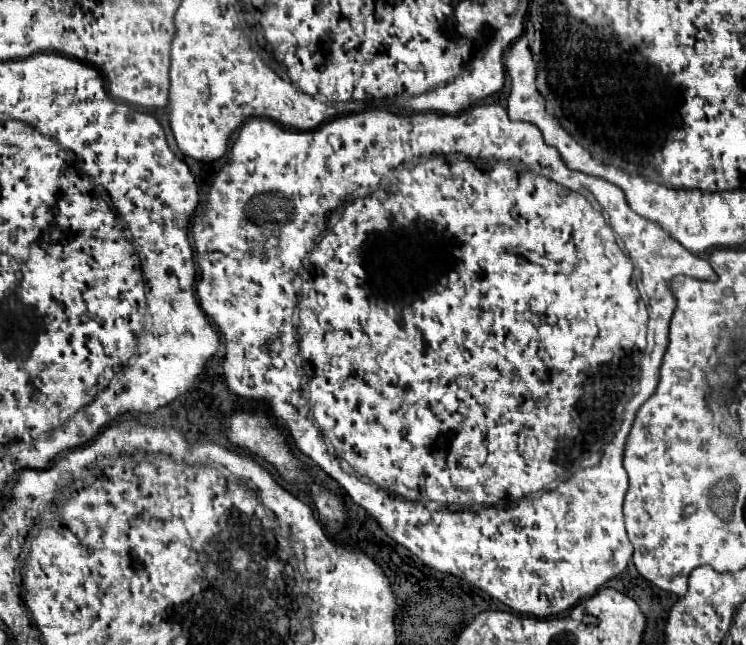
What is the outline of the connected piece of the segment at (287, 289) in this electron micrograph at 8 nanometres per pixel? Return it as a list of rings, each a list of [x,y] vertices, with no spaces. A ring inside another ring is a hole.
[[[493,103],[493,105],[475,105],[475,107],[471,107],[471,109],[467,109],[467,111],[461,111],[461,113],[459,113],[459,115],[447,115],[447,113],[437,113],[437,111],[425,111],[425,113],[391,113],[391,111],[379,111],[379,109],[371,109],[371,111],[365,111],[365,113],[351,113],[351,115],[342,115],[342,116],[338,116],[338,117],[335,117],[335,118],[334,118],[334,119],[333,119],[333,121],[327,121],[327,123],[323,123],[323,125],[321,125],[321,127],[317,127],[317,129],[313,129],[313,131],[291,131],[291,129],[283,129],[283,127],[281,127],[281,125],[277,125],[277,123],[273,123],[273,121],[269,121],[269,119],[249,119],[249,121],[247,121],[247,123],[245,123],[245,125],[243,125],[243,127],[241,127],[241,131],[239,131],[239,137],[237,137],[237,139],[235,139],[235,143],[233,143],[233,145],[231,145],[231,149],[229,149],[229,153],[227,153],[227,159],[225,159],[225,163],[223,163],[223,165],[221,165],[221,169],[219,169],[219,173],[217,173],[217,177],[215,177],[215,181],[213,181],[213,185],[211,185],[211,191],[209,191],[209,199],[207,199],[207,203],[205,203],[205,207],[203,207],[203,211],[201,211],[201,213],[197,213],[197,215],[195,215],[195,217],[193,217],[193,219],[191,219],[191,233],[193,233],[193,243],[195,243],[195,251],[197,251],[197,265],[199,265],[199,269],[200,269],[200,273],[201,273],[201,275],[199,275],[199,281],[197,281],[197,297],[198,297],[198,301],[199,301],[199,304],[200,304],[200,306],[201,306],[201,309],[203,309],[203,311],[205,311],[205,315],[207,315],[207,317],[211,317],[211,321],[213,321],[213,323],[215,323],[215,327],[217,327],[217,329],[219,329],[219,333],[221,333],[221,335],[223,335],[223,337],[225,337],[225,349],[227,349],[227,351],[225,351],[225,359],[223,359],[223,373],[225,373],[225,385],[227,385],[227,389],[229,389],[229,391],[231,391],[231,393],[235,393],[235,395],[239,395],[239,397],[243,397],[243,399],[253,399],[253,401],[257,401],[257,403],[263,403],[263,405],[265,405],[265,407],[267,407],[267,409],[269,409],[269,411],[271,411],[271,415],[273,415],[273,417],[275,417],[275,419],[277,419],[277,421],[279,421],[279,423],[281,423],[281,425],[283,425],[283,427],[285,427],[285,429],[287,429],[287,431],[289,431],[289,435],[291,435],[291,439],[293,439],[293,443],[295,443],[295,445],[297,445],[297,449],[299,449],[299,451],[301,451],[301,453],[305,453],[305,455],[307,455],[307,457],[309,457],[309,459],[313,459],[313,461],[315,461],[315,463],[317,463],[317,465],[319,465],[319,467],[321,467],[321,469],[323,469],[323,471],[325,471],[325,473],[327,473],[327,475],[329,475],[329,477],[333,477],[333,479],[335,479],[335,481],[337,481],[337,483],[339,483],[339,485],[341,485],[341,487],[343,487],[343,489],[344,489],[344,490],[345,490],[345,491],[347,491],[347,493],[349,493],[349,497],[351,497],[351,499],[353,499],[353,501],[355,501],[355,503],[357,503],[357,505],[361,505],[361,507],[363,507],[363,509],[365,509],[365,511],[367,511],[367,513],[369,513],[369,515],[371,515],[371,517],[373,517],[373,519],[375,519],[375,521],[377,521],[377,523],[379,523],[379,525],[381,525],[381,529],[383,529],[383,531],[385,531],[385,533],[387,533],[387,535],[389,535],[389,537],[391,537],[391,539],[395,539],[395,541],[397,541],[397,543],[399,543],[399,545],[403,545],[403,547],[407,547],[407,549],[409,549],[409,551],[411,551],[411,553],[413,553],[413,555],[417,555],[417,557],[419,557],[419,559],[421,559],[421,561],[423,561],[423,563],[425,563],[425,565],[429,565],[429,567],[433,567],[433,569],[439,569],[439,571],[441,571],[441,573],[449,573],[449,575],[455,575],[455,577],[459,577],[459,579],[463,579],[463,581],[467,581],[467,583],[469,583],[469,585],[475,585],[475,587],[479,587],[479,589],[481,589],[481,591],[485,591],[485,593],[487,593],[487,595],[491,595],[491,597],[495,597],[495,599],[501,599],[501,601],[503,601],[503,603],[505,603],[505,605],[507,605],[507,607],[511,607],[511,609],[513,609],[513,611],[515,611],[515,613],[529,613],[529,615],[535,615],[535,617],[549,617],[549,615],[559,615],[559,613],[565,613],[565,611],[567,611],[567,609],[569,609],[569,607],[575,607],[575,605],[577,605],[577,603],[579,603],[579,601],[583,601],[583,599],[585,599],[585,597],[593,597],[593,593],[595,593],[595,591],[597,591],[597,589],[599,589],[599,587],[601,587],[601,585],[603,585],[603,583],[605,583],[605,581],[609,581],[609,579],[613,579],[613,577],[617,577],[617,575],[621,575],[621,573],[623,573],[623,571],[625,571],[625,569],[627,569],[627,565],[629,565],[629,563],[631,563],[631,559],[633,559],[633,545],[631,545],[631,541],[629,541],[629,539],[627,539],[627,531],[625,531],[625,525],[623,525],[623,499],[625,499],[625,493],[627,493],[627,487],[629,487],[629,477],[627,477],[627,471],[625,471],[625,469],[623,469],[623,453],[625,453],[625,445],[627,445],[627,437],[629,437],[629,431],[631,431],[631,427],[633,427],[633,421],[635,421],[635,413],[637,413],[637,411],[639,411],[639,407],[641,407],[641,405],[643,405],[643,403],[645,403],[645,401],[647,401],[647,399],[649,399],[649,397],[651,397],[651,395],[653,395],[653,393],[655,393],[655,389],[657,389],[657,385],[659,385],[659,371],[661,371],[661,361],[663,361],[663,355],[665,355],[665,351],[667,351],[667,345],[669,345],[669,325],[671,325],[671,317],[673,317],[673,313],[675,313],[675,303],[677,303],[677,299],[675,299],[675,293],[673,293],[673,289],[671,289],[671,281],[673,281],[673,277],[677,277],[677,275],[685,275],[685,277],[693,277],[693,279],[701,279],[701,281],[707,281],[707,279],[713,279],[713,281],[717,281],[717,273],[715,273],[715,271],[713,271],[713,269],[711,269],[711,265],[709,265],[709,261],[705,261],[705,259],[701,259],[701,257],[697,257],[697,255],[693,255],[693,253],[689,253],[689,251],[687,251],[687,249],[683,249],[683,247],[681,247],[681,245],[679,245],[679,243],[677,243],[677,241],[675,241],[675,239],[671,239],[671,237],[667,237],[667,233],[663,233],[663,229],[659,229],[659,225],[653,225],[653,221],[647,221],[647,219],[643,219],[643,217],[639,217],[639,215],[637,215],[637,213],[635,213],[635,211],[633,211],[633,209],[631,209],[631,207],[629,207],[629,205],[627,205],[627,199],[625,199],[625,193],[623,193],[623,191],[621,191],[621,193],[615,193],[615,189],[617,189],[617,187],[615,187],[615,185],[611,185],[611,183],[609,183],[609,181],[607,181],[607,185],[595,185],[595,199],[593,199],[593,197],[591,197],[591,193],[589,193],[589,191],[587,191],[587,189],[585,189],[585,193],[583,193],[583,191],[581,191],[581,189],[579,189],[579,191],[577,191],[577,189],[565,189],[565,187],[563,187],[563,185],[559,185],[559,183],[555,183],[555,181],[553,181],[553,179],[549,179],[549,177],[545,177],[545,175],[539,175],[539,173],[531,173],[531,165],[535,165],[535,161],[539,161],[539,165],[559,165],[559,161],[563,161],[563,159],[561,159],[561,157],[559,157],[559,153],[557,153],[557,151],[555,151],[555,149],[553,149],[553,147],[549,147],[549,145],[547,145],[547,143],[545,143],[545,141],[543,141],[543,137],[541,137],[541,133],[539,133],[539,129],[537,129],[537,127],[535,127],[535,125],[533,125],[533,123],[525,123],[525,121],[511,121],[511,119],[509,119],[509,115],[507,115],[507,109],[505,109],[505,107],[501,107],[501,105],[495,105],[495,103]],[[499,193],[503,193],[503,197],[505,197],[505,201],[495,201],[495,197],[499,197]],[[615,221],[619,221],[619,225],[623,225],[623,229],[615,229]],[[301,263],[303,263],[303,269],[301,269],[301,273],[299,273],[299,275],[301,275],[301,279],[298,279],[298,280],[297,280],[297,281],[296,281],[296,282],[295,282],[295,283],[293,283],[293,279],[295,279],[295,271],[297,271],[297,269],[299,269],[299,267],[301,267]],[[647,321],[649,321],[649,331],[653,331],[653,333],[655,333],[655,343],[653,343],[653,347],[651,347],[651,351],[649,351],[649,353],[647,353],[647,355],[645,355],[645,357],[643,357],[643,351],[645,351],[645,347],[647,347]],[[419,499],[427,499],[427,501],[437,501],[437,503],[441,503],[441,505],[445,505],[445,507],[451,507],[451,505],[459,505],[459,507],[467,507],[467,505],[507,505],[507,509],[495,509],[495,507],[491,507],[491,509],[479,509],[479,511],[477,511],[477,513],[475,513],[475,511],[449,511],[449,509],[441,509],[441,511],[435,511],[435,513],[429,513],[429,511],[427,511],[427,509],[425,509],[425,507],[423,507],[423,505],[421,505],[421,503],[411,503],[411,501],[419,501]]]

